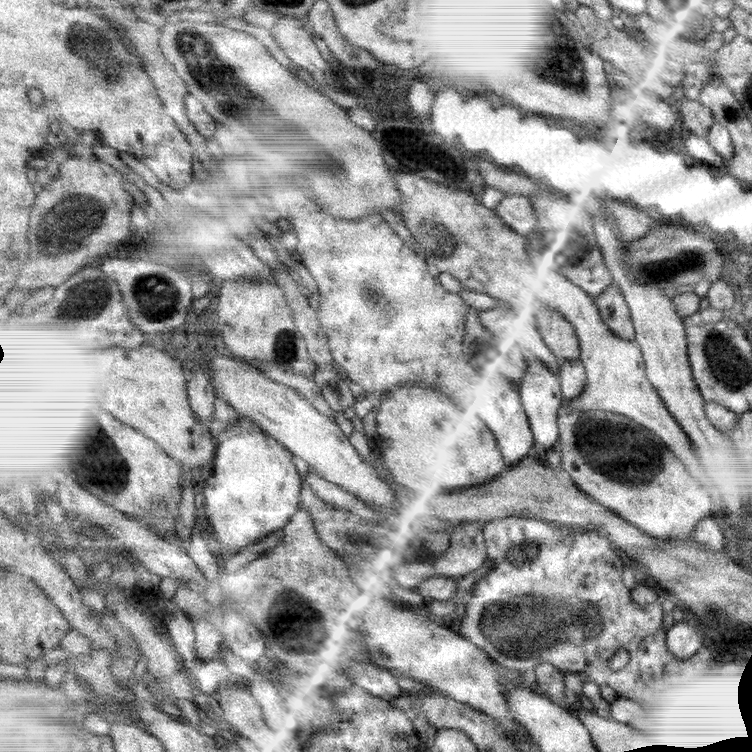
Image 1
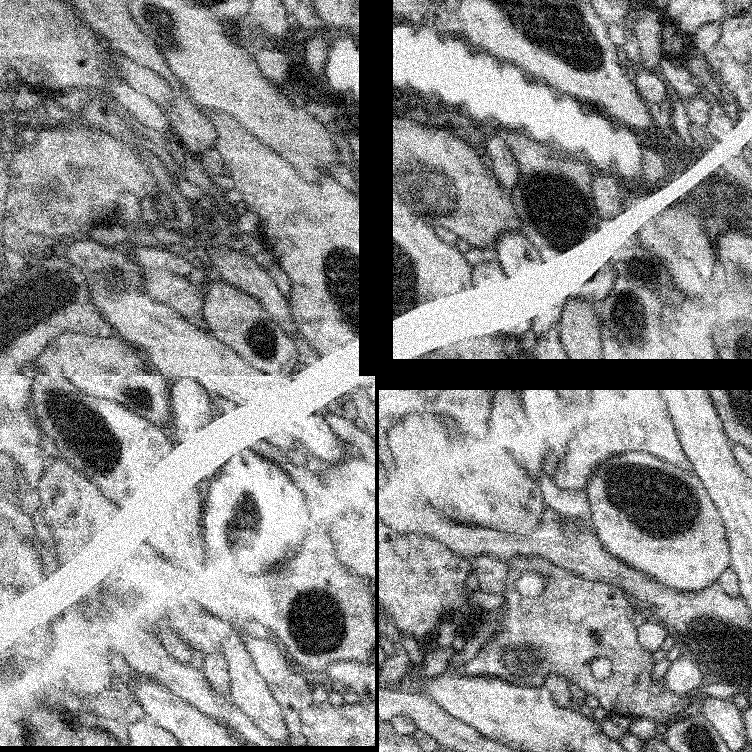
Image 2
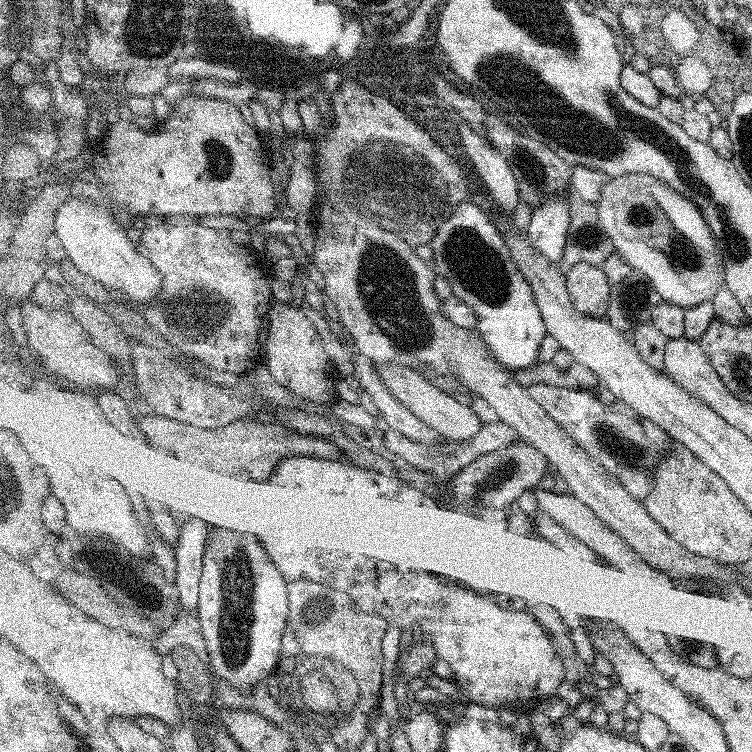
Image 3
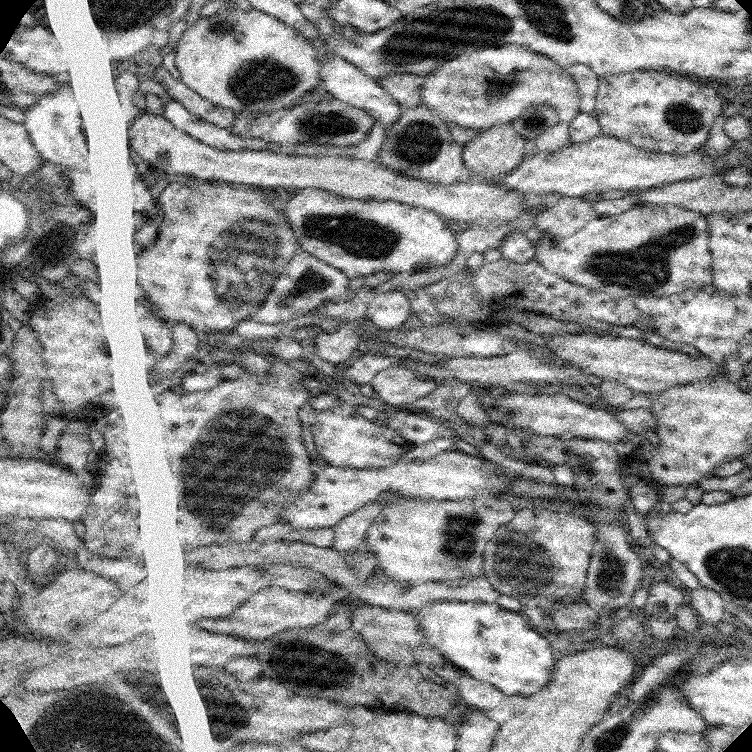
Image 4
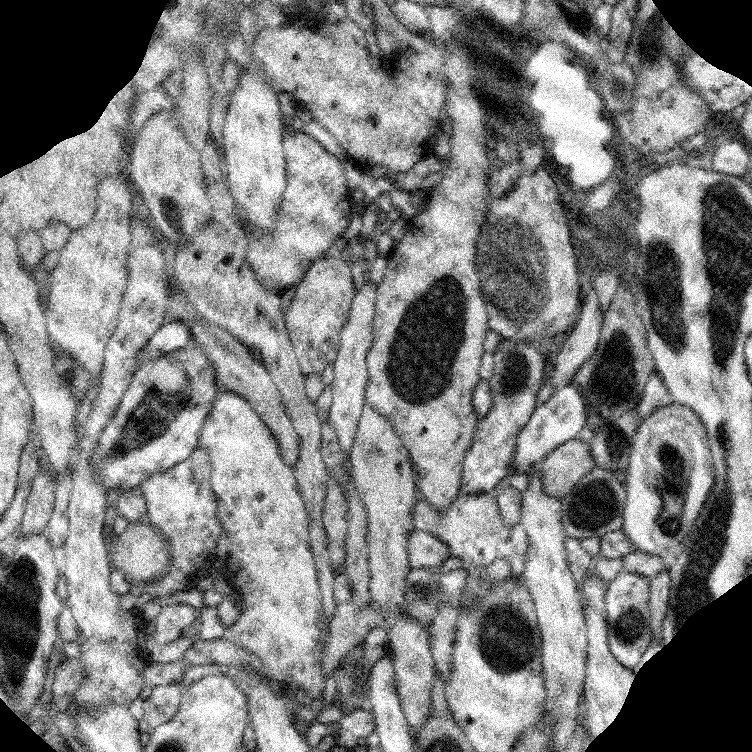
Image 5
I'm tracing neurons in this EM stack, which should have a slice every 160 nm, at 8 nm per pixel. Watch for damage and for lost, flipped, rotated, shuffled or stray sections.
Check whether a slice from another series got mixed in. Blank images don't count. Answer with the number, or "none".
none

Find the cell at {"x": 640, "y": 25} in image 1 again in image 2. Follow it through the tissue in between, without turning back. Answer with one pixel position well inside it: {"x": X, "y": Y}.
{"x": 691, "y": 11}

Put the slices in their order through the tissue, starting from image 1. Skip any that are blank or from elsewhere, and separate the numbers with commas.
1, 2, 5, 3, 4

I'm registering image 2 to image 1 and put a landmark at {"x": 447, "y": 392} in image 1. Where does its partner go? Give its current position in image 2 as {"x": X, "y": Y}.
{"x": 455, "y": 417}

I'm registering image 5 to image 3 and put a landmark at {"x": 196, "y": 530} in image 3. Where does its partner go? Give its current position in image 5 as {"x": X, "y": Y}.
{"x": 157, "y": 354}

